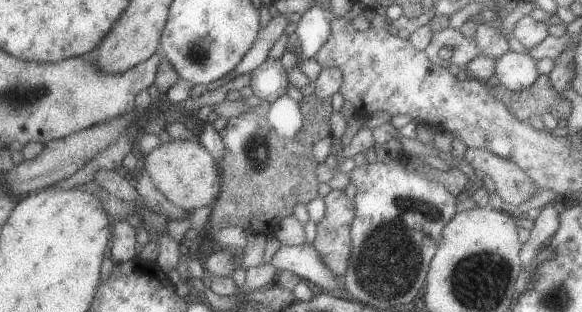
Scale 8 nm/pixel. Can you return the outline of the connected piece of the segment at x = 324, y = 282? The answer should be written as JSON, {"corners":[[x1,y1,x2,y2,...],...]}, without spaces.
{"corners":[[303,242,301,245,298,246,280,246,280,248,275,252,275,255,270,259,269,262,263,263,270,263,272,266,276,267,278,270,289,270,298,275,300,278,304,279,305,281,310,281,315,286,319,287,321,291,329,292,333,291,333,289,341,289,344,287,342,282,340,282,335,275,333,275,325,266,322,257,319,255,319,252,313,247,313,244,308,244,307,242]]}

